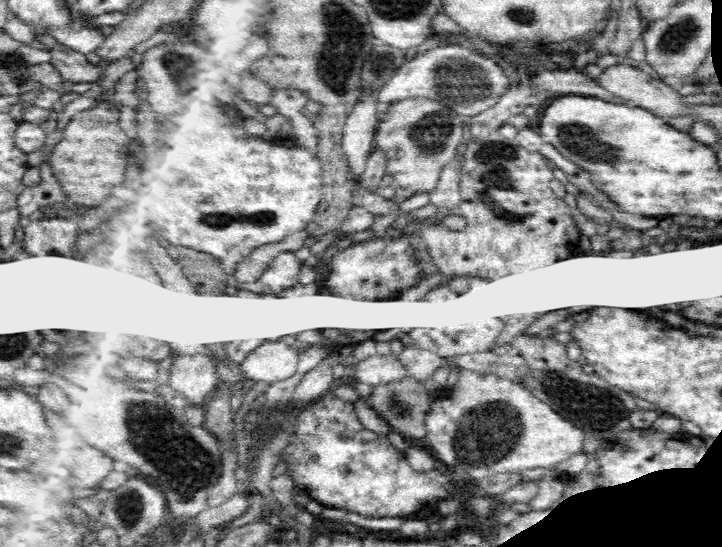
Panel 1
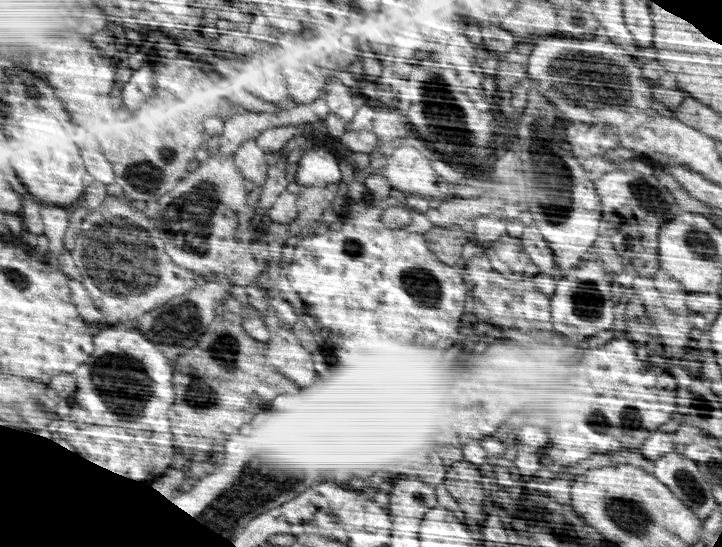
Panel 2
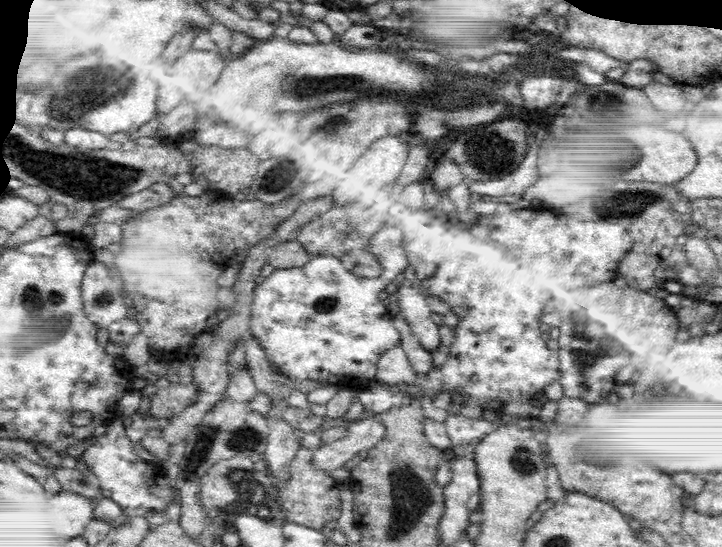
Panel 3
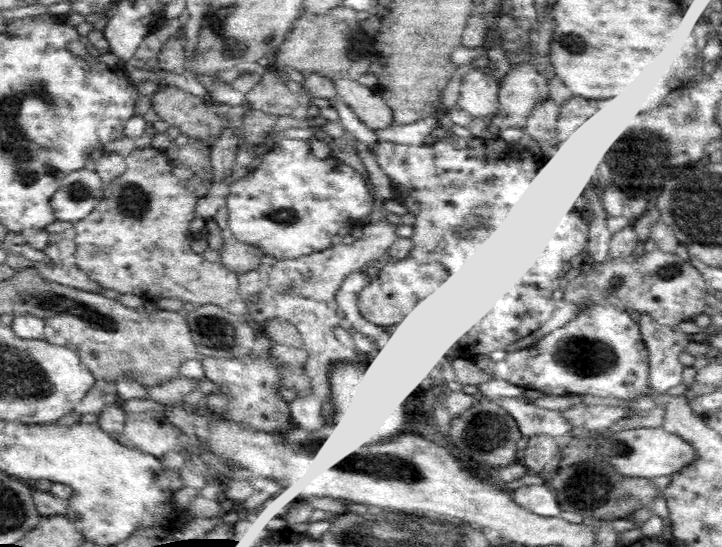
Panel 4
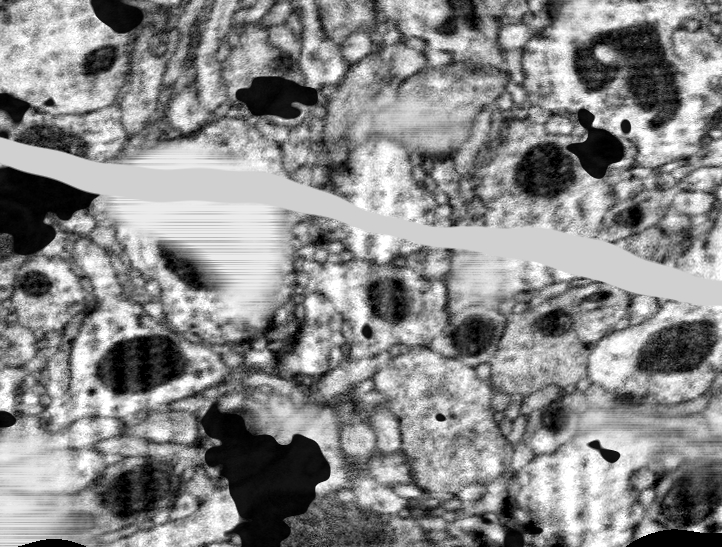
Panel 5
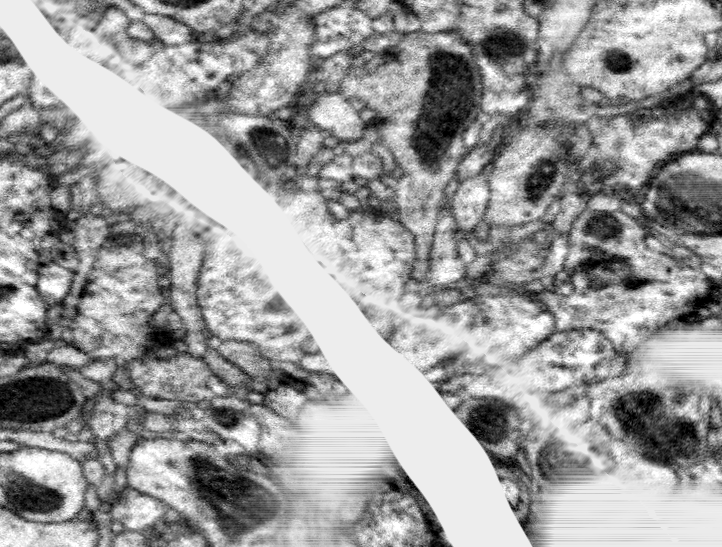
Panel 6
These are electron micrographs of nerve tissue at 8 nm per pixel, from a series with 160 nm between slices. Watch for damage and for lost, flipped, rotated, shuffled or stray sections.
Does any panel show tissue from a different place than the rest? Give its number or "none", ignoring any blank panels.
none

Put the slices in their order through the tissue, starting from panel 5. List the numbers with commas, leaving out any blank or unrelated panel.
5, 4, 3, 6, 1, 2

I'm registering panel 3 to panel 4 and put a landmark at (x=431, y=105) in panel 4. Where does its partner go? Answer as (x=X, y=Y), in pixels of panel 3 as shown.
(x=428, y=452)

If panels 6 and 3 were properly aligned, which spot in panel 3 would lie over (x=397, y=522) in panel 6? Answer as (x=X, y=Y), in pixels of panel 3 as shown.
(x=460, y=99)

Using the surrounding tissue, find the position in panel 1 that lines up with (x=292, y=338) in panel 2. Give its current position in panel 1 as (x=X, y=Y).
(x=276, y=111)

